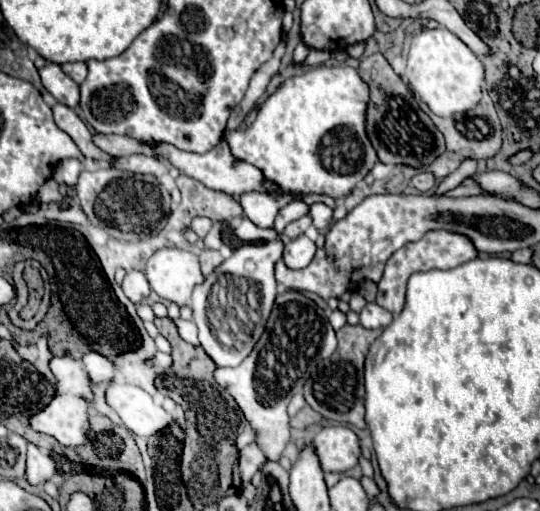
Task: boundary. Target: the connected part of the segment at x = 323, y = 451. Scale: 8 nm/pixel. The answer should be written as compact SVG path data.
M343 425L321 427L311 439L321 469L333 473L345 473L357 465L361 455L357 435Z

